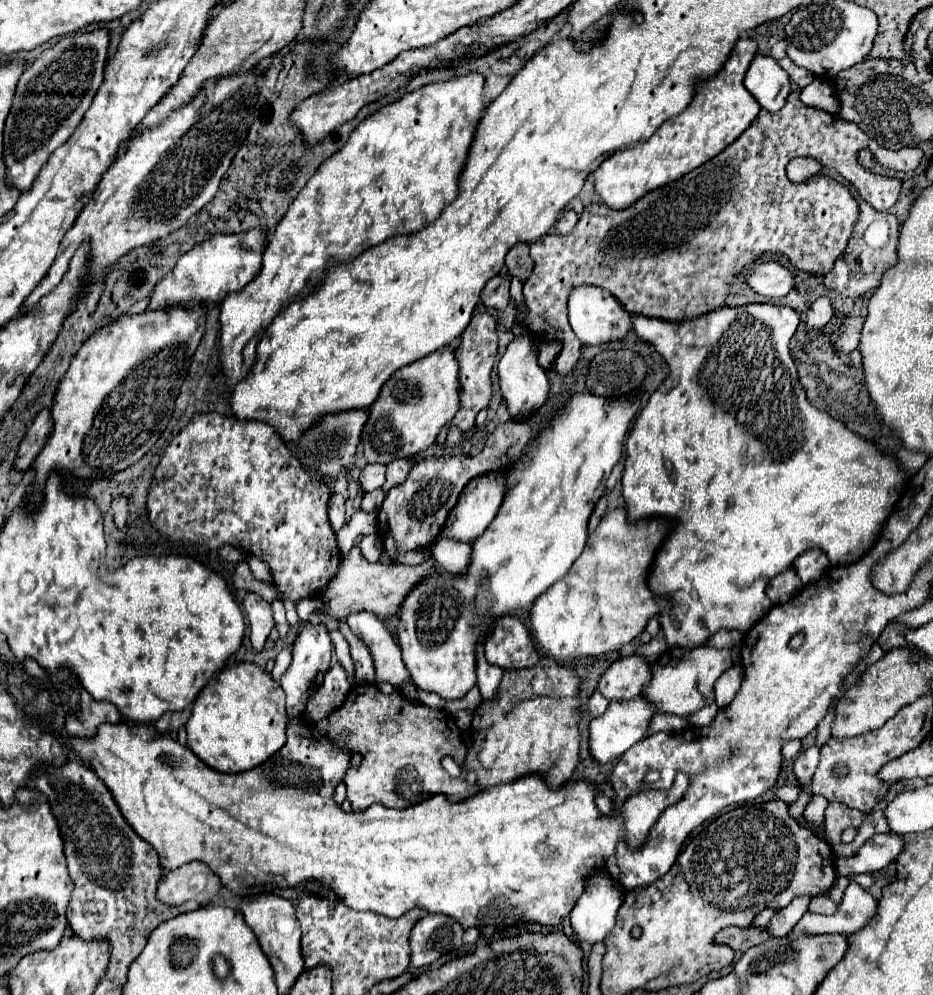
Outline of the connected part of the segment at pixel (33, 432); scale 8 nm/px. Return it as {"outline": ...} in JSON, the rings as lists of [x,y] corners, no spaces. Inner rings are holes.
{"outline":[[[50,409],[40,411],[40,415],[36,415],[36,419],[32,421],[32,427],[28,427],[28,435],[24,437],[24,443],[20,443],[20,451],[16,455],[18,471],[28,471],[32,467],[36,455],[46,445],[52,429],[54,429],[54,421]]]}

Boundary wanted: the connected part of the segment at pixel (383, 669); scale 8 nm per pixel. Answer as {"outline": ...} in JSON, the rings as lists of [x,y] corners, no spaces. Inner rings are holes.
{"outline":[[[364,611],[352,613],[346,617],[346,623],[352,633],[360,637],[370,649],[376,669],[376,683],[392,683],[394,687],[400,687],[400,683],[410,681],[396,639],[386,629],[386,625],[376,619],[376,615],[368,615]]]}

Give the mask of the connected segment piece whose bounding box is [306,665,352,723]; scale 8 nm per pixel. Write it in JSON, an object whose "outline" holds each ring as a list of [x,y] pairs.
{"outline":[[[340,665],[330,667],[324,677],[324,683],[320,685],[320,689],[312,695],[312,699],[306,705],[306,717],[314,723],[326,719],[330,711],[334,711],[336,707],[344,703],[350,687],[352,683],[348,681],[346,671]]]}

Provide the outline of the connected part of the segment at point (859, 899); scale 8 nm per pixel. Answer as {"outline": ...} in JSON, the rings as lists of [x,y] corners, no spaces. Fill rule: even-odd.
{"outline":[[[850,883],[844,891],[842,905],[830,917],[826,915],[804,915],[798,925],[788,933],[790,939],[798,939],[802,933],[842,933],[850,935],[864,927],[876,911],[876,899],[864,891],[858,883]]]}

